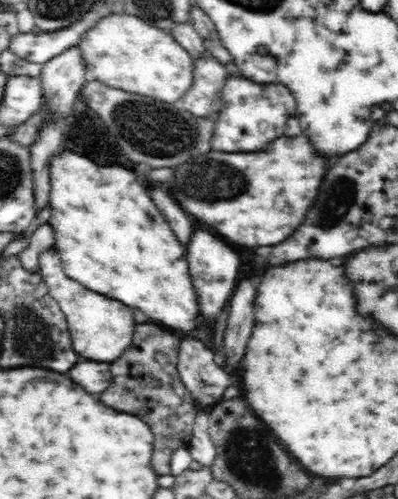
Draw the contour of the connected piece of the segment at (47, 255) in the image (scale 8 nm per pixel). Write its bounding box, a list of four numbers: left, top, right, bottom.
[38,247,134,363]

